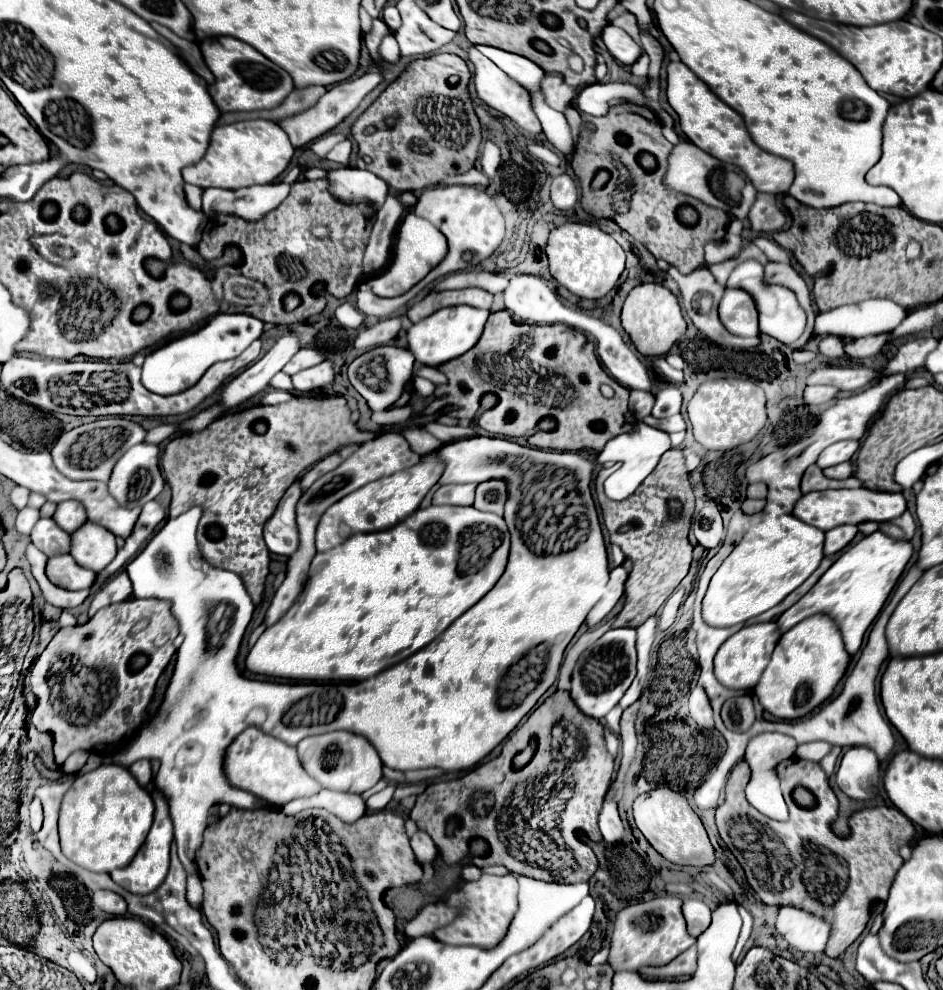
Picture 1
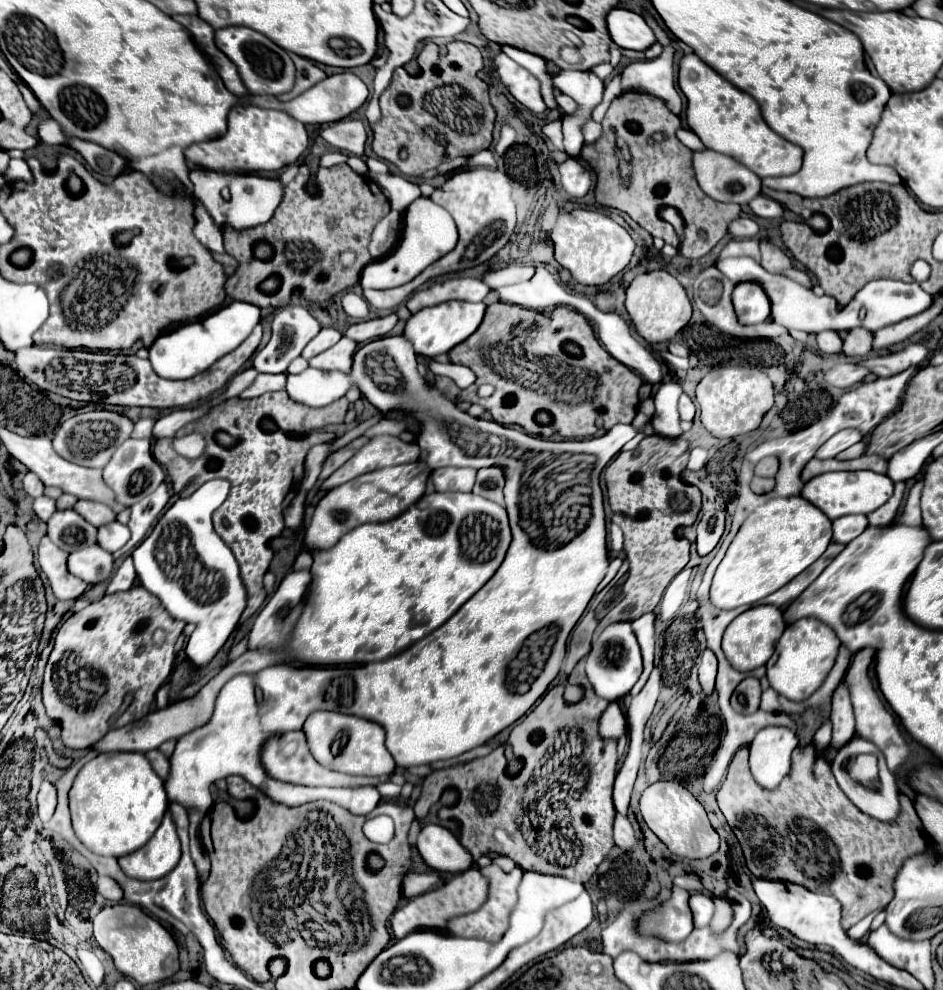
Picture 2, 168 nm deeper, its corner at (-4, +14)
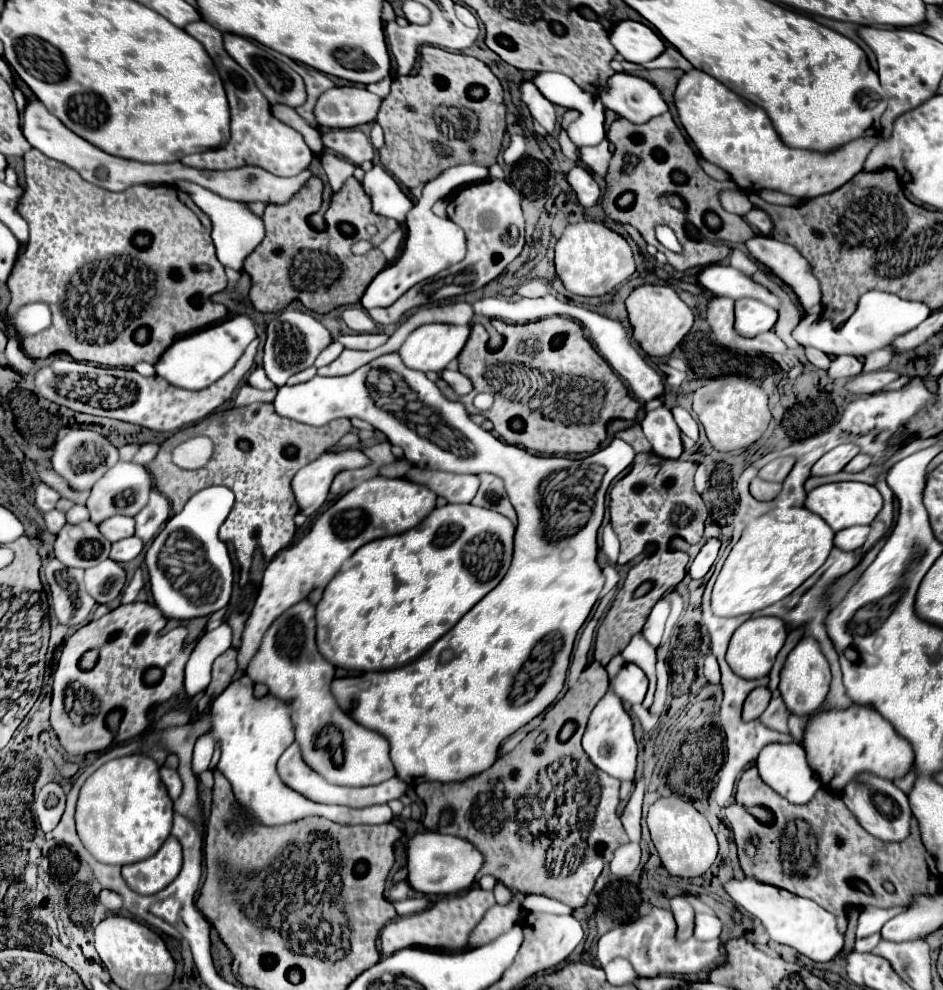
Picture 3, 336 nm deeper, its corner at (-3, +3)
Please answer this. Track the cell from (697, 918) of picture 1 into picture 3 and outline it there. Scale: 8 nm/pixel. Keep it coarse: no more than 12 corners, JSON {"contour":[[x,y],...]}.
{"contour":[[696,915],[696,939],[718,939],[722,921],[716,915]]}

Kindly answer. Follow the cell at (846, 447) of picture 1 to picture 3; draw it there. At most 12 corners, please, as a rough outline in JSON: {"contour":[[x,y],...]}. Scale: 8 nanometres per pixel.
{"contour":[[840,445],[820,457],[812,475],[842,471],[860,449]]}

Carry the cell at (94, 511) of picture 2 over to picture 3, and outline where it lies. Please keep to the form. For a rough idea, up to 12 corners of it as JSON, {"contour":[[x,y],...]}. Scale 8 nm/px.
{"contour":[[126,515],[100,523],[110,543],[134,535],[134,519]]}

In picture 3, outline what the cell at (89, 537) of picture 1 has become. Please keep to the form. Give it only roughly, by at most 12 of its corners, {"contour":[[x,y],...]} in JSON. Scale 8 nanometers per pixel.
{"contour":[[138,537],[112,545],[110,559],[122,563],[136,559],[144,549]]}

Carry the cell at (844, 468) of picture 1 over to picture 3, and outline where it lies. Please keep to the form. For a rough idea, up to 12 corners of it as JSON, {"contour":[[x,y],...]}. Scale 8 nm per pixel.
{"contour":[[860,453],[844,471],[860,473],[872,463],[870,455]]}

